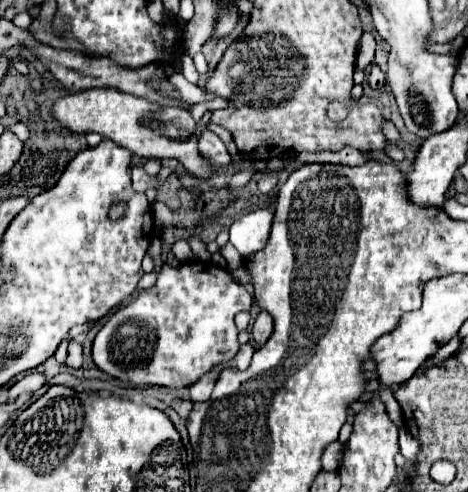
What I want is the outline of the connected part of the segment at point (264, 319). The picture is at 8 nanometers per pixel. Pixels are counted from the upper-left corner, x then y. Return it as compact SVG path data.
M261 311L253 323L251 335L253 335L257 345L263 345L271 337L271 333L273 333L273 317L267 311Z

